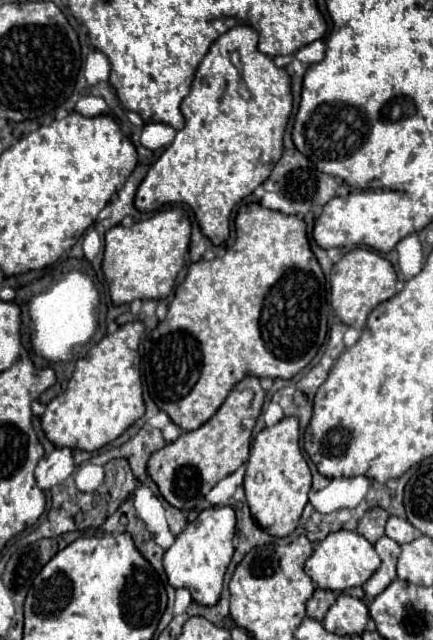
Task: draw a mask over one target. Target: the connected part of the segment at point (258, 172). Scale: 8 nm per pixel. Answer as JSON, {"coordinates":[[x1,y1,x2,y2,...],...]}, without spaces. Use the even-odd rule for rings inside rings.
{"coordinates":[[246,25,229,29,213,41,199,63,191,91,181,103,185,127,177,131,175,141,141,181,135,209,157,211,159,205,187,203,197,217,201,233,213,245,225,243,229,239,229,215,233,207,251,195,281,159,283,133,291,109,289,75,257,49,257,31],[233,51,241,55,242,75,241,68,239,75,229,61]]}

